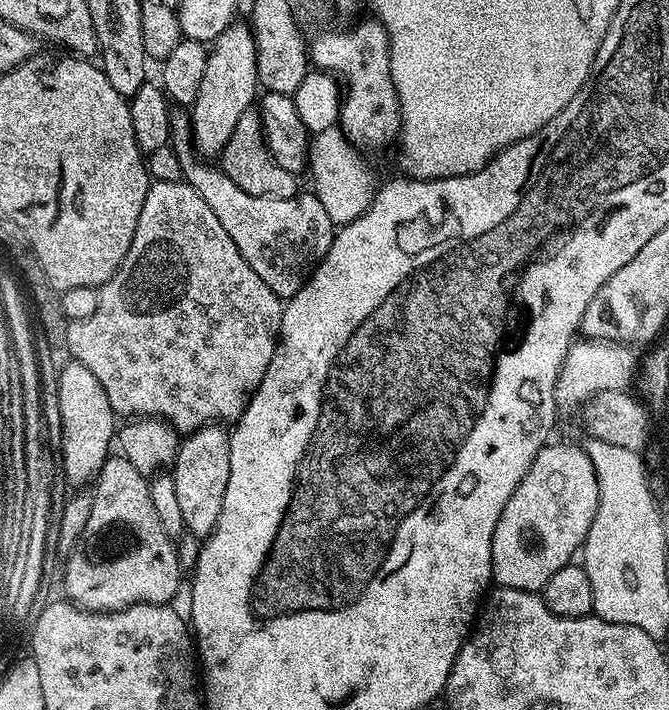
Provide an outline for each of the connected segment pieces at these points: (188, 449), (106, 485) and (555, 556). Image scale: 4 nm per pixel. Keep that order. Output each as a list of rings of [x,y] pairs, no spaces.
[[[208,425],[181,441],[176,463],[172,467],[172,481],[174,494],[178,494],[178,503],[182,509],[184,527],[189,533],[207,538],[216,529],[216,523],[222,514],[222,502],[226,498],[229,472],[229,433],[223,427]]]
[[[112,454],[95,479],[95,488],[96,492],[91,493],[89,522],[79,543],[84,552],[73,551],[67,561],[64,592],[69,597],[65,597],[85,610],[123,610],[132,604],[168,604],[182,583],[180,556],[172,545],[175,544],[173,537],[168,536],[166,530],[162,530],[162,522],[158,522],[158,510],[154,510],[154,502],[150,498],[149,481],[130,466],[123,454]]]
[[[545,444],[494,526],[493,581],[501,588],[539,593],[583,549],[599,501],[598,478],[587,451],[572,444]]]

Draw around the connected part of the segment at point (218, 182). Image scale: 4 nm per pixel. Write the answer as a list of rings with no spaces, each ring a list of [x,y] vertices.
[[[183,111],[171,113],[170,147],[174,154],[178,154],[178,162],[182,162],[184,183],[206,198],[206,206],[214,210],[218,222],[222,222],[222,230],[234,238],[234,246],[238,246],[242,258],[250,262],[254,274],[258,274],[258,278],[262,278],[262,282],[266,282],[266,286],[270,286],[276,296],[296,296],[312,276],[312,271],[324,261],[324,255],[332,245],[334,225],[322,202],[315,194],[301,195],[291,200],[246,194],[246,190],[239,188],[226,175],[223,167],[216,165],[215,168],[212,165],[215,163],[198,158],[192,138],[192,121],[180,112]]]

